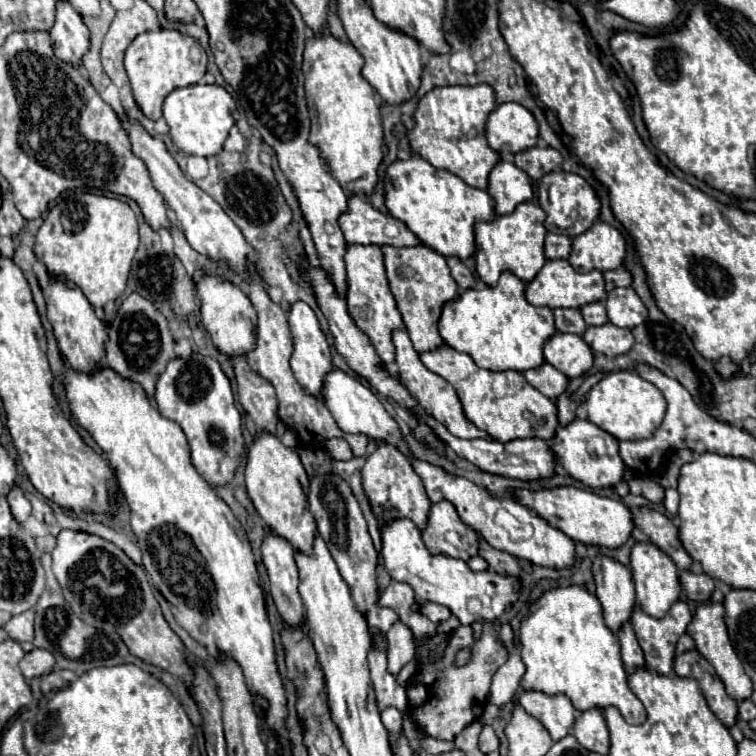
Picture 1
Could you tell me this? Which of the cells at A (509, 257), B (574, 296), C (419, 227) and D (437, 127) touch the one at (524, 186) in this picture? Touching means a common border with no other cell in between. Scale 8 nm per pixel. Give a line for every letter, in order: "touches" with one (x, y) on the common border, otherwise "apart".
A: touches (514, 208)
B: apart
C: touches (494, 202)
D: touches (490, 172)

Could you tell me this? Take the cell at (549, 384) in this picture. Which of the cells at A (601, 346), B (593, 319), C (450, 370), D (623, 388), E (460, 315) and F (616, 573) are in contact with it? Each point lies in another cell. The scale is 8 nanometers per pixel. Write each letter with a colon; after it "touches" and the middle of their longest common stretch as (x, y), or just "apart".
A: apart
B: apart
C: touches (537, 389)
D: apart
E: touches (534, 367)
F: apart

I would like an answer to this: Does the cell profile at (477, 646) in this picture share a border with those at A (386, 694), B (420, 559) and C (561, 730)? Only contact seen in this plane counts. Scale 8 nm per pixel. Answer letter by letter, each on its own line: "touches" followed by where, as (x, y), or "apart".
A: touches (407, 698)
B: touches (490, 621)
C: apart

